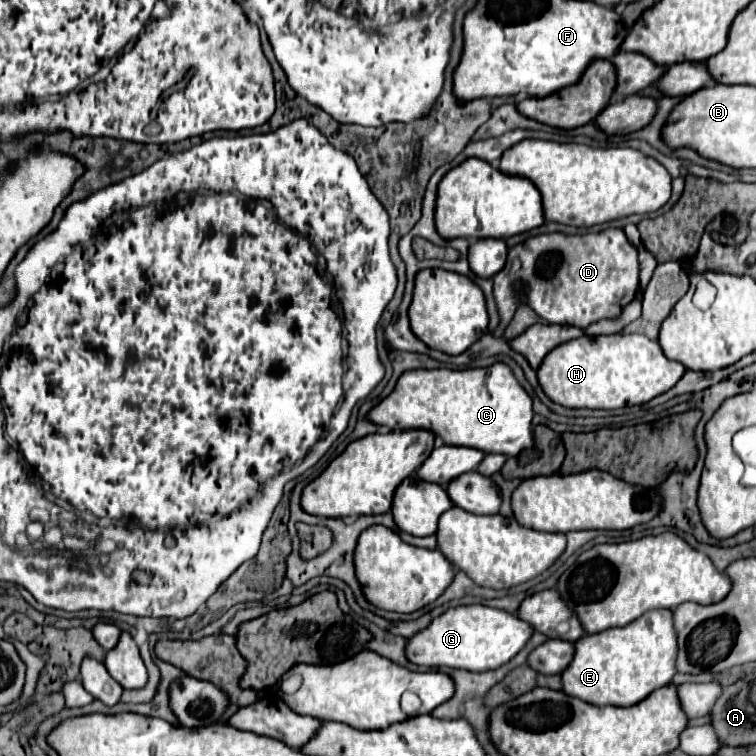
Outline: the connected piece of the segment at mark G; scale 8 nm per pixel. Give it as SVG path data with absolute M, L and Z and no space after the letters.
M460 605L432 619L430 625L414 633L406 643L406 659L422 667L452 667L470 671L498 669L510 661L530 639L534 629L508 611L486 605Z

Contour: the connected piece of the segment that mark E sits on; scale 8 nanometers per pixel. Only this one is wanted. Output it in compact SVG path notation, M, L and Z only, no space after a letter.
M670 609L646 611L634 623L586 635L574 641L574 661L562 671L562 691L586 703L630 707L654 689L668 685L676 673L676 631Z

